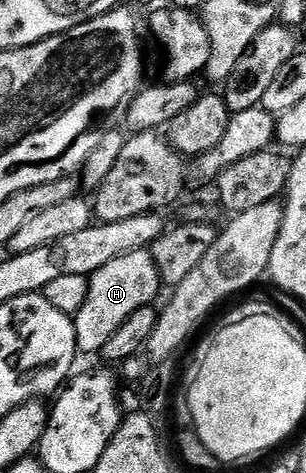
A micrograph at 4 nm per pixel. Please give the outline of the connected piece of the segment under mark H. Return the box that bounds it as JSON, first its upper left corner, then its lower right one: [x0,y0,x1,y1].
[74,249,162,354]

